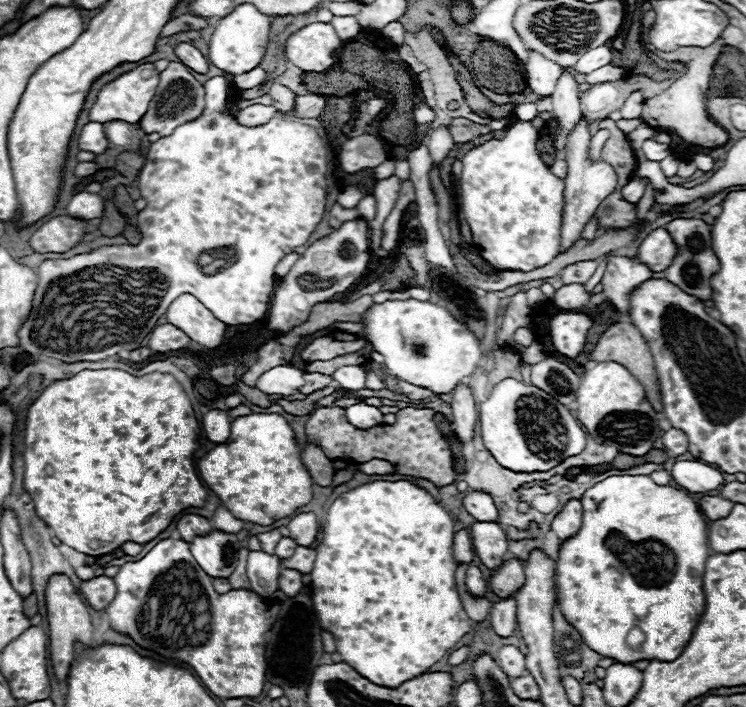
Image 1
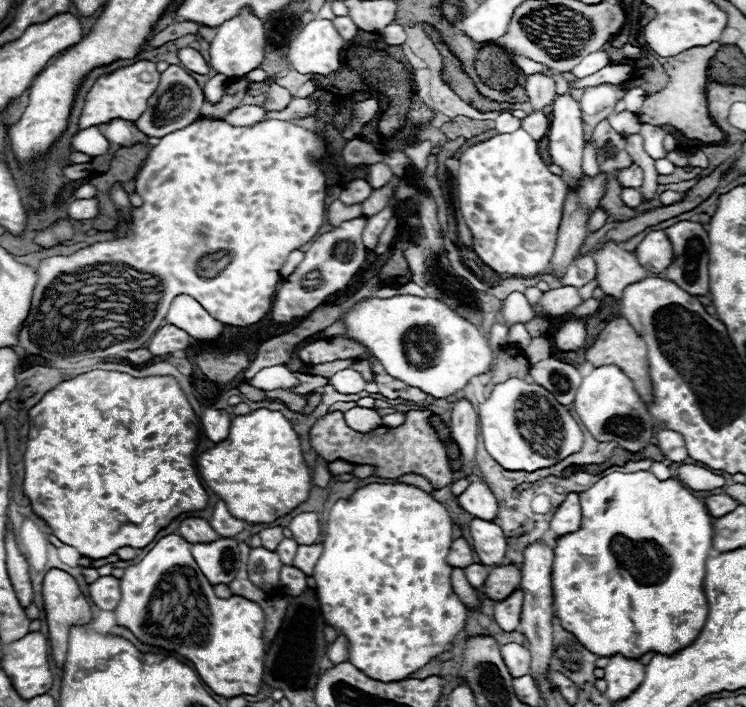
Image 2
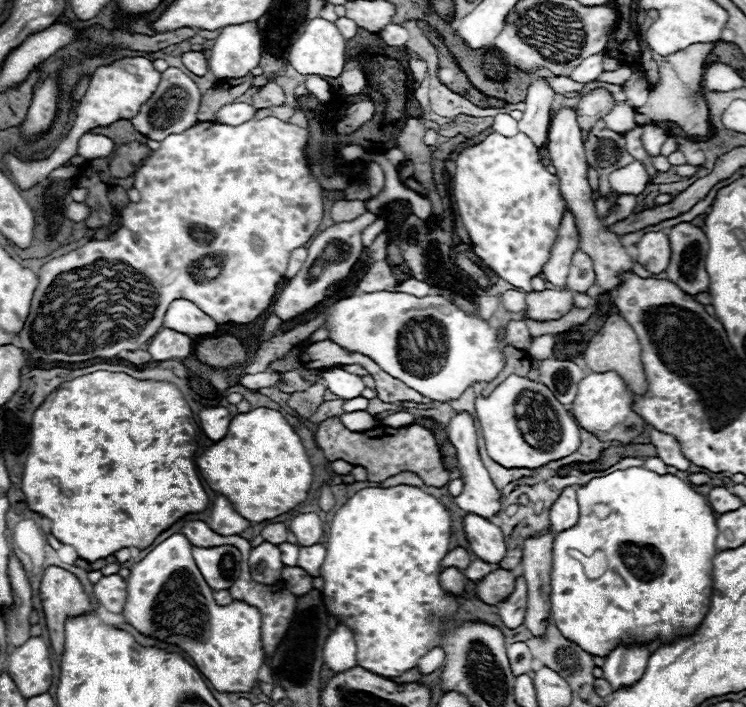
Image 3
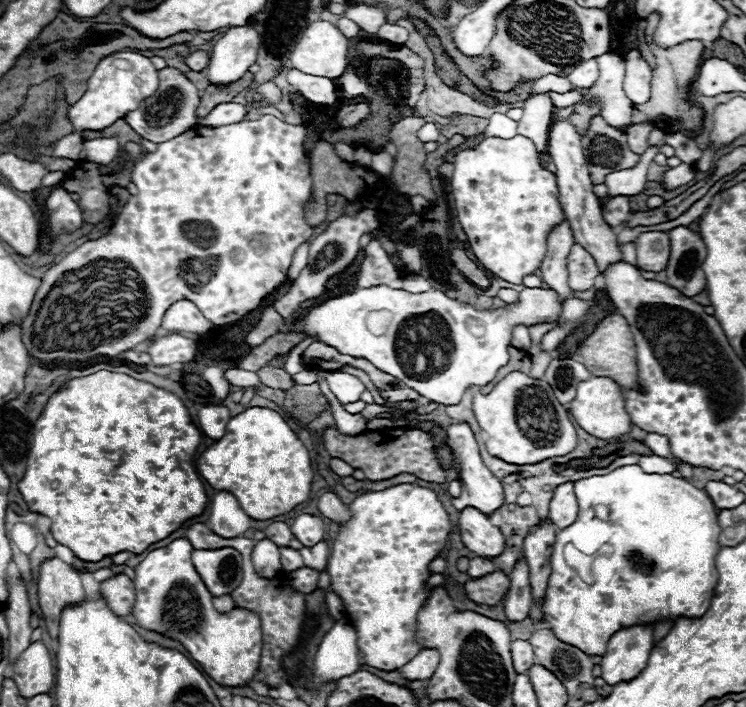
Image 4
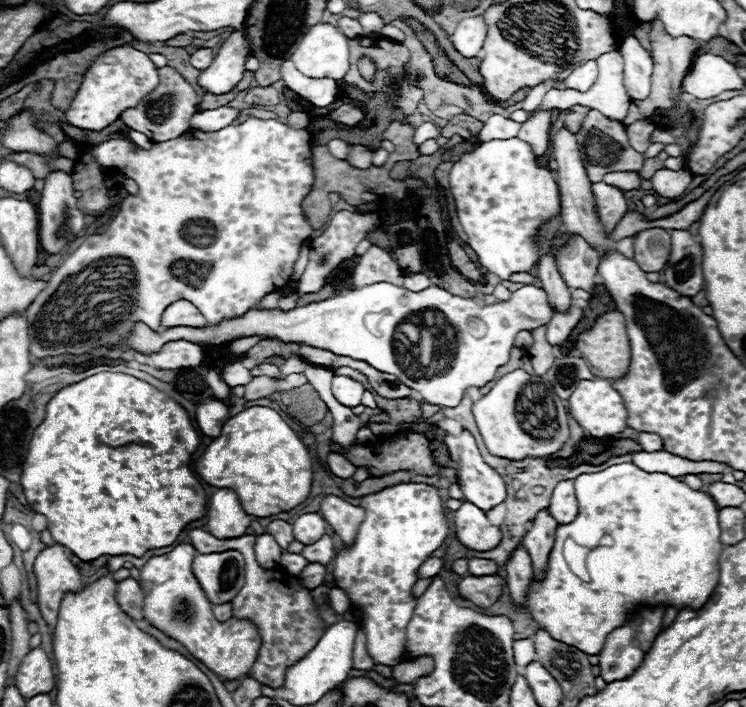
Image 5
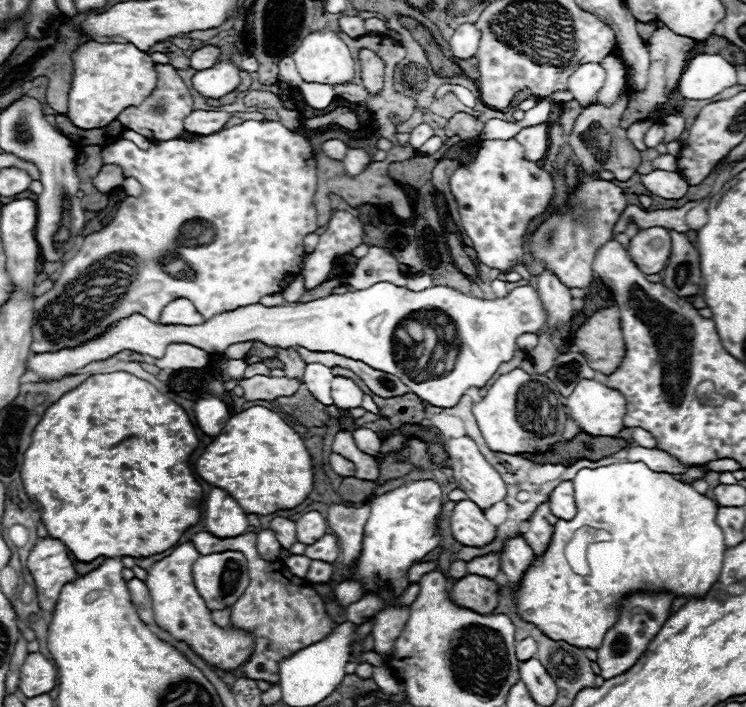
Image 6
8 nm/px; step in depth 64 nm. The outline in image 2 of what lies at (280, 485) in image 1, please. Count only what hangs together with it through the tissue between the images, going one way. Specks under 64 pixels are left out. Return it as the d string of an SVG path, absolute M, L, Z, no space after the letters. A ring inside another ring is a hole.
M266 408L254 410L246 416L236 416L230 424L228 438L224 442L218 442L202 456L198 456L196 470L200 478L206 482L206 486L226 502L232 516L252 524L270 524L276 518L292 512L294 508L298 508L310 498L312 472L302 456L298 434L280 412L272 412Z

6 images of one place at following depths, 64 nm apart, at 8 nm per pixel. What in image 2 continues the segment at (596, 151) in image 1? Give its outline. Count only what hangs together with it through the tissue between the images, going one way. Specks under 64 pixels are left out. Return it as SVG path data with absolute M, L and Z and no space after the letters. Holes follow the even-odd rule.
M586 142L586 150L584 150L582 164L584 164L584 170L586 170L588 174L596 174L596 170L598 170L598 162L596 162L596 144Z

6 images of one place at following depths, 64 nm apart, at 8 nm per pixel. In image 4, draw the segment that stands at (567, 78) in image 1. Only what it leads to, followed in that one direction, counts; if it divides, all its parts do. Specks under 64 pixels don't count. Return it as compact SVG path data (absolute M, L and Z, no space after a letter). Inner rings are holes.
M568 118L554 120L550 134L548 134L548 148L546 150L548 150L548 154L556 166L556 180L558 180L558 190L560 190L560 204L564 206L564 216L572 226L576 242L592 254L592 258L596 260L598 272L602 274L610 264L616 264L624 258L620 252L620 244L616 240L616 232L602 218L598 198L592 192L592 180L590 180L588 164L584 160L584 152L582 152L580 142L582 142L580 134L576 132L574 124Z

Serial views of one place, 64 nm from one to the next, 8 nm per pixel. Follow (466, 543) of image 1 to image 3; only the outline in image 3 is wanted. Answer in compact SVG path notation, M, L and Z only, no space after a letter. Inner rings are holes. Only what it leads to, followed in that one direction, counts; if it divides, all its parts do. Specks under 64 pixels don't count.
M458 546L458 548L454 548L454 550L450 550L450 552L446 554L446 558L442 560L442 566L444 566L444 568L454 566L454 568L466 570L466 568L470 566L470 562L472 562L472 558L470 558L468 550L462 548L462 546Z

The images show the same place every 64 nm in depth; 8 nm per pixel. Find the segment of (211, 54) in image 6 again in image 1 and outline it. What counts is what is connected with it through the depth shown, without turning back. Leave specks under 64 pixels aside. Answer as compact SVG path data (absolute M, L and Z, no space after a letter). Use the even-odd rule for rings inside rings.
M182 42L182 44L176 46L176 56L180 58L180 62L184 66L192 68L194 72L200 72L200 74L206 74L208 72L208 66L210 64L208 64L208 60L202 56L202 52L196 46L192 46L188 42Z

